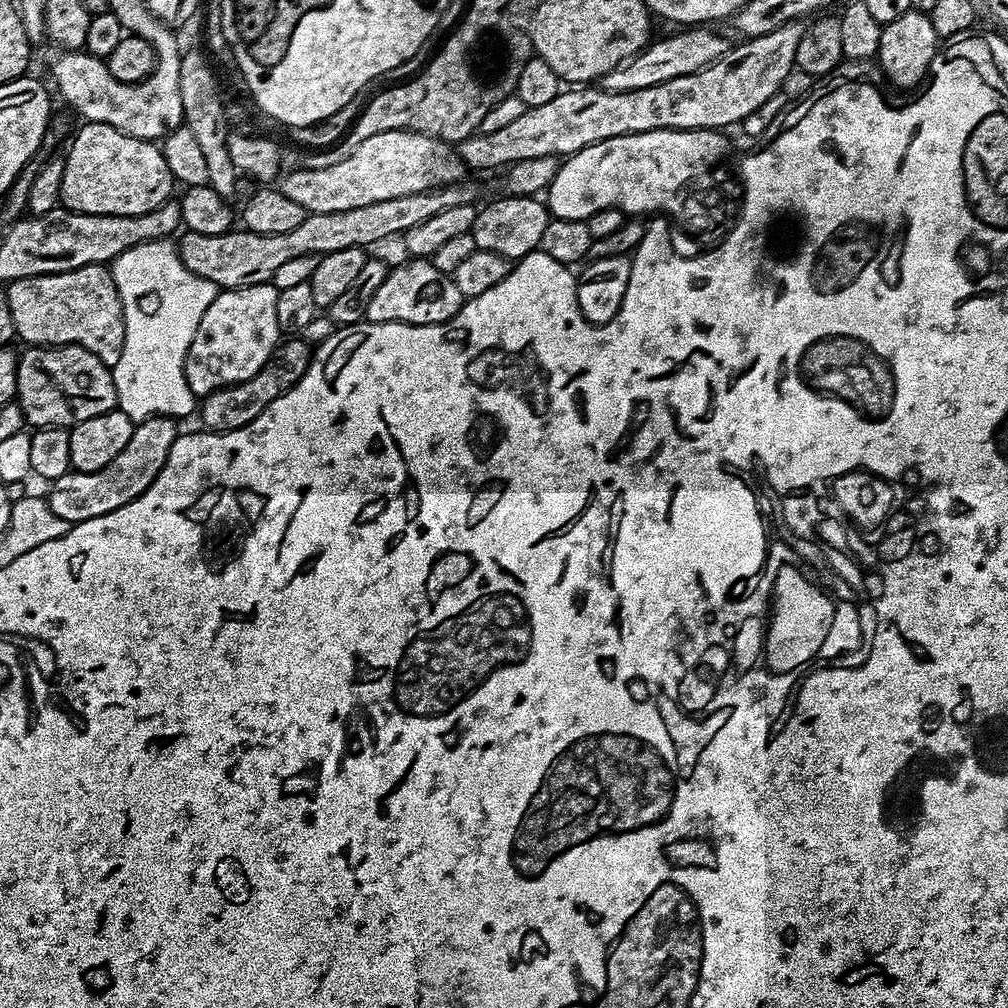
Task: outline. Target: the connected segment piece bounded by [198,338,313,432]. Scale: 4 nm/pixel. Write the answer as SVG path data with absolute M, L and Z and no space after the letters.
M288 338L277 344L262 370L254 374L254 378L241 384L231 384L228 388L219 388L203 397L198 408L198 417L204 423L201 425L209 432L229 432L254 422L254 418L258 418L258 414L262 414L262 410L266 410L266 406L274 402L274 398L290 390L299 382L302 374L306 374L312 361L312 353L313 349L299 338Z

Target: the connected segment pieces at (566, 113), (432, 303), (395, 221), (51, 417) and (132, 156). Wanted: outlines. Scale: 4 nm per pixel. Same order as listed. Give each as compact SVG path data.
M803 19L791 20L770 34L762 34L745 39L744 44L729 47L721 60L715 60L710 66L694 74L682 74L682 78L670 78L670 82L658 82L658 86L646 86L643 90L626 90L625 92L607 92L603 86L572 86L562 90L558 98L546 102L543 106L525 108L519 118L502 126L502 130L493 132L477 131L475 134L459 141L458 151L461 160L469 169L500 168L514 162L530 158L554 156L567 158L580 152L586 146L594 146L606 138L618 138L622 134L642 134L646 130L698 130L714 128L728 130L731 124L743 125L744 120L758 106L763 106L774 94L785 87L788 75L796 68L796 51L798 42L802 42L806 24Z
M408 258L405 264L393 267L388 276L374 290L374 298L364 311L370 324L445 324L465 302L462 290L449 273L438 270L428 258Z
M461 182L458 184L444 184L441 188L431 188L425 192L419 192L418 194L406 194L403 198L386 198L386 202L370 202L370 206L354 206L354 210L338 210L334 214L318 214L313 212L305 215L302 226L296 227L295 230L289 230L287 234L254 234L247 230L229 230L222 234L198 234L197 232L185 231L178 240L178 251L180 254L180 260L186 266L186 270L190 270L194 274L198 274L198 278L206 278L210 282L216 284L217 289L227 290L230 288L245 288L246 286L258 286L259 284L266 284L272 281L274 273L280 269L286 262L291 262L294 258L302 258L303 256L315 256L317 258L324 255L326 252L333 252L334 250L346 250L347 248L362 248L367 249L368 244L380 244L383 240L388 240L391 236L396 238L403 237L406 230L410 230L410 226L419 226L421 222L426 222L426 218L434 218L434 214L442 214L442 210L450 210L453 206L466 206L467 204L476 204L478 198L476 198L476 188L469 182Z
M77 344L59 346L28 346L19 353L18 386L15 403L24 412L24 419L33 429L67 428L86 422L86 418L98 418L98 414L117 411L116 387L111 368L107 368L90 350Z
M84 122L64 156L60 204L72 212L137 216L169 203L174 189L159 143L122 134L109 124Z

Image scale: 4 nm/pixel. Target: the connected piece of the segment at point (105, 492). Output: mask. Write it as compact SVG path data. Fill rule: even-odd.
M152 416L141 420L130 434L130 442L122 446L122 454L114 458L102 470L93 472L77 472L70 470L62 474L62 478L51 481L46 499L50 510L58 514L69 526L81 524L90 518L98 518L102 514L110 514L110 510L118 510L118 506L126 506L134 498L138 498L158 478L166 458L170 454L170 446L174 446L178 429L177 421L171 416Z

